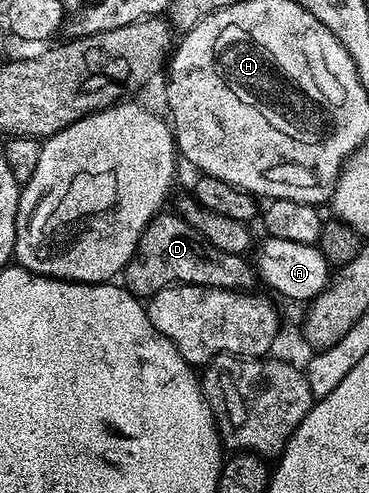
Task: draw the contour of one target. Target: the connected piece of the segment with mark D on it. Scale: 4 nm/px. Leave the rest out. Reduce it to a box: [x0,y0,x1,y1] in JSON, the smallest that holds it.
[122,211,258,299]

